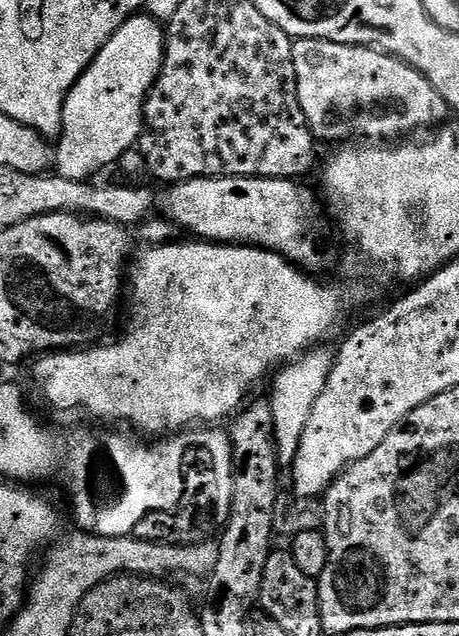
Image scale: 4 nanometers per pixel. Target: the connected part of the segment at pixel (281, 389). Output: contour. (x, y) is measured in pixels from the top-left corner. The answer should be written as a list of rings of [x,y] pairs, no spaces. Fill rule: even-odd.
[[[326,344],[317,345],[283,365],[273,377],[270,405],[273,410],[274,440],[277,442],[278,461],[281,465],[291,465],[300,446],[300,437],[308,424],[312,407],[327,385],[328,374],[334,364],[334,352]]]

